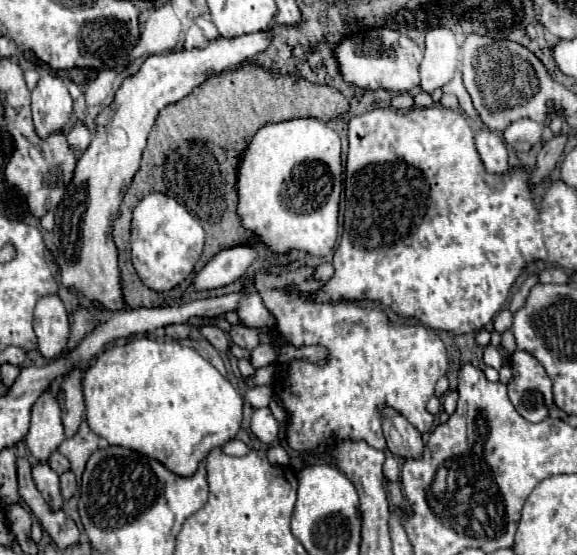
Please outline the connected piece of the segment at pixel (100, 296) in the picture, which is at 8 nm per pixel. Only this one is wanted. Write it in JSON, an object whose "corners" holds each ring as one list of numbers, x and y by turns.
{"corners":[[267,31,235,39,219,37,205,49,151,55,145,59,139,73,123,81,113,103,99,113,97,133,87,151,79,157,73,181,67,187,67,195,55,213,53,243,57,247,55,255,61,269,61,283,67,289,75,289,89,303,99,303,107,311,121,311,125,307,117,247,111,237,111,227,117,219,123,195,129,189,135,171,139,169,141,153,147,145,149,131,159,111,187,97,207,77,237,67,243,59,253,57,267,45]]}

